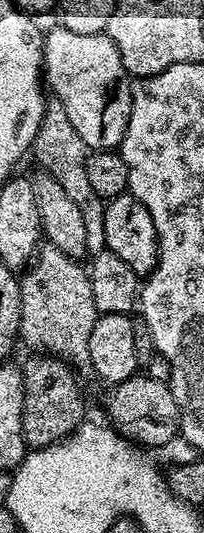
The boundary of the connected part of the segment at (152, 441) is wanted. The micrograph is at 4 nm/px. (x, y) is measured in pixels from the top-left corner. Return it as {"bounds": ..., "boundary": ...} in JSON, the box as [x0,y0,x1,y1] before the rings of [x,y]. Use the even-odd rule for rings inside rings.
{"bounds":[109,374,179,450],"boundary":[[[138,374],[116,385],[110,392],[113,392],[109,396],[109,416],[113,419],[111,424],[126,440],[149,450],[171,443],[173,436],[175,440],[179,432],[179,409],[169,384],[147,374]]]}

